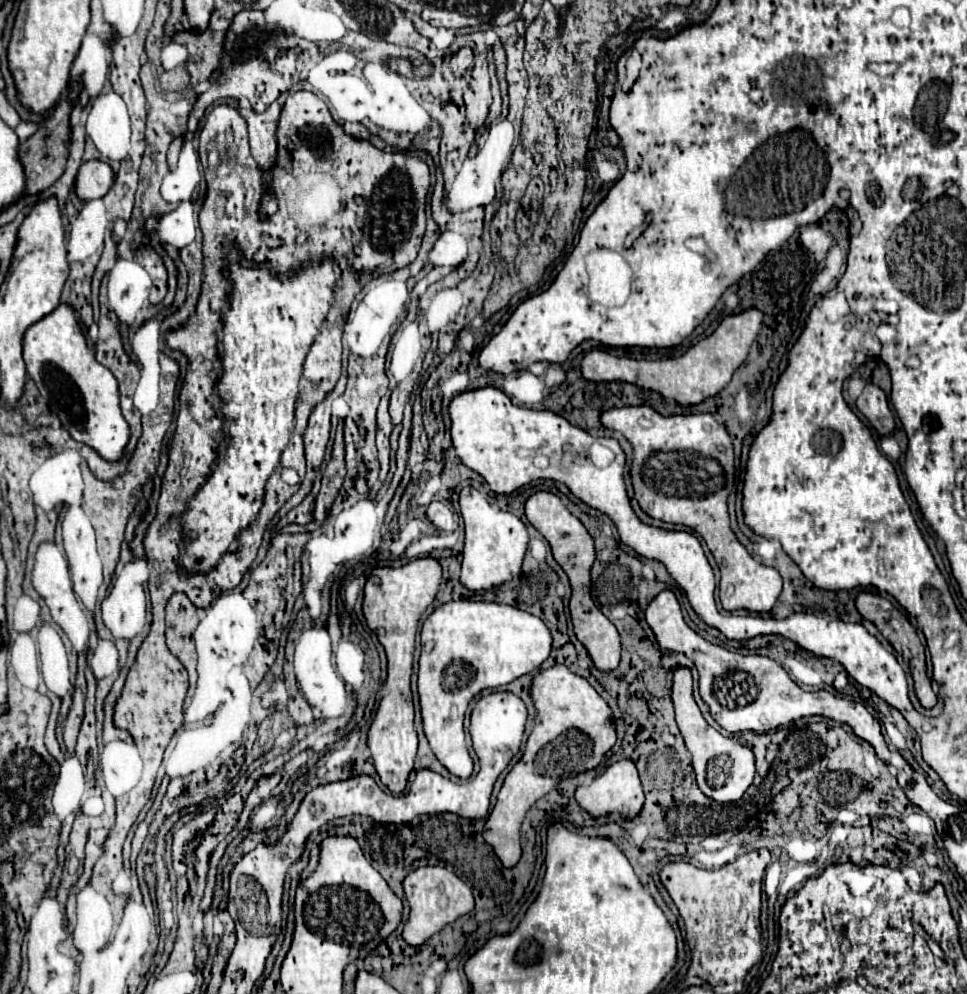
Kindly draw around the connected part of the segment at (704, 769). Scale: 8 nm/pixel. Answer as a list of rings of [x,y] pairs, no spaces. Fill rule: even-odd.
[[[678,668],[672,674],[672,702],[676,708],[676,722],[680,728],[680,734],[686,742],[688,752],[692,754],[692,766],[696,772],[698,788],[716,802],[736,802],[742,798],[742,794],[748,790],[754,778],[754,756],[752,752],[732,742],[728,736],[720,734],[718,730],[710,728],[706,720],[700,714],[700,708],[696,706],[692,698],[692,674],[688,668]]]

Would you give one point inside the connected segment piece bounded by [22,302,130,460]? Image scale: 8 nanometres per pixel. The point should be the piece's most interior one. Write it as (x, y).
(85, 394)

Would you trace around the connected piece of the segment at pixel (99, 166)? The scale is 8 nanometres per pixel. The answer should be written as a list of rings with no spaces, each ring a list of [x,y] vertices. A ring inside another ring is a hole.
[[[92,160],[92,162],[84,162],[78,170],[76,182],[74,182],[74,190],[76,196],[80,200],[94,200],[94,198],[102,198],[110,186],[112,186],[114,174],[112,168],[100,160]]]

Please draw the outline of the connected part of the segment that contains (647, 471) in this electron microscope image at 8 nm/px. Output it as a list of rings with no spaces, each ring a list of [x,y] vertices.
[[[632,406],[632,408],[614,408],[606,410],[600,416],[604,428],[620,432],[634,448],[634,462],[630,466],[630,478],[634,486],[636,500],[650,518],[688,526],[698,532],[708,550],[712,552],[718,568],[720,568],[720,602],[724,610],[750,610],[750,612],[770,612],[776,598],[782,590],[782,578],[778,570],[768,568],[756,562],[746,548],[736,540],[730,530],[728,506],[726,498],[734,486],[734,448],[726,428],[712,414],[688,414],[688,416],[660,416],[650,406]]]

